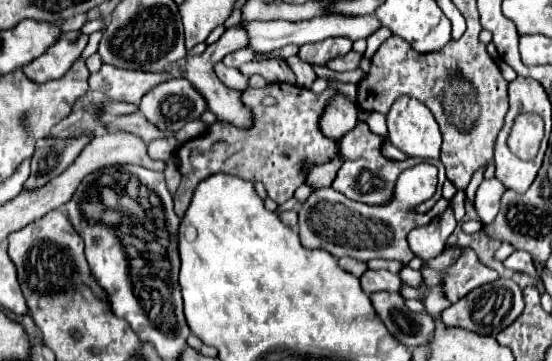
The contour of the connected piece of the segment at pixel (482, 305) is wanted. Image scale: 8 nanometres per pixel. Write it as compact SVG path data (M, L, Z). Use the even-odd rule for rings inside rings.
M498 278L496 282L476 288L472 294L464 296L450 308L442 310L440 318L446 328L458 326L458 328L466 328L476 334L482 334L482 336L496 336L504 328L508 328L522 314L522 310L524 310L524 300L520 296L520 286L514 280Z

